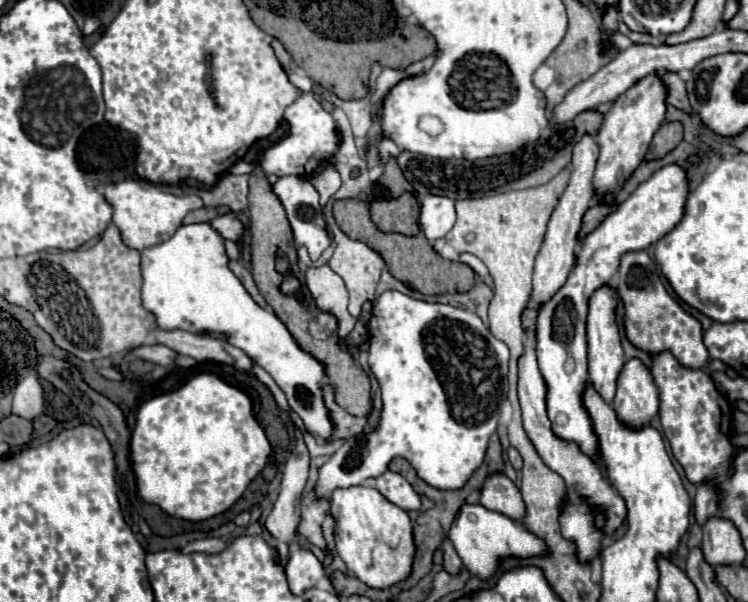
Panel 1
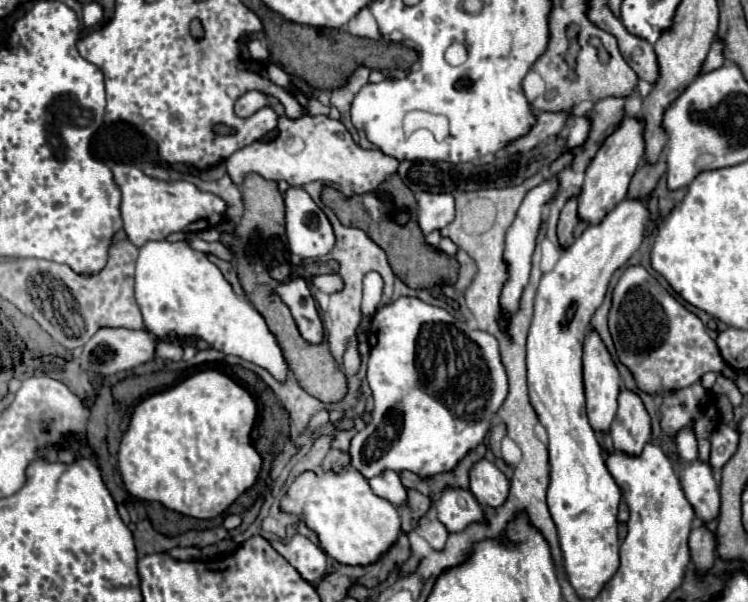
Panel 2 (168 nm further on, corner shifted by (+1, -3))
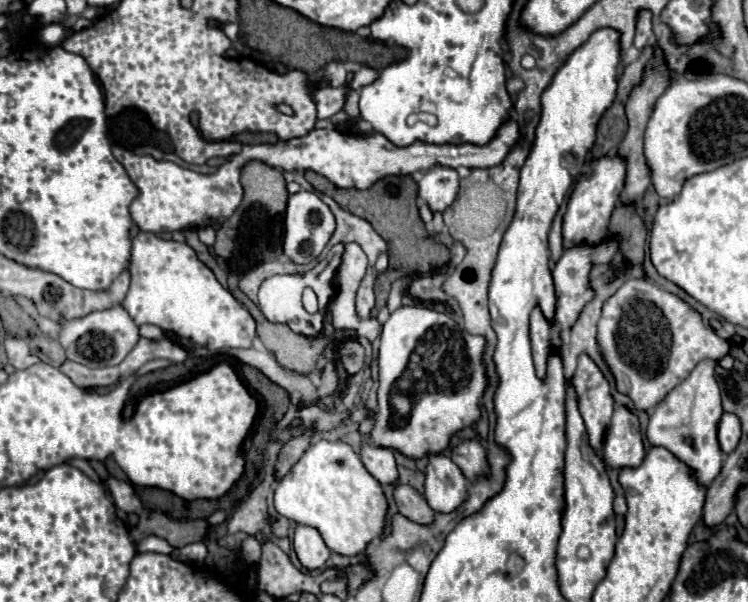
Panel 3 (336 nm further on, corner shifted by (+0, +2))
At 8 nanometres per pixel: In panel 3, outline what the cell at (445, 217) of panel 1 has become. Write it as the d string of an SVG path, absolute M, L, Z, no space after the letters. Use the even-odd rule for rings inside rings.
M434 166L418 182L418 196L426 200L432 212L444 212L454 204L458 184L460 180L454 168Z

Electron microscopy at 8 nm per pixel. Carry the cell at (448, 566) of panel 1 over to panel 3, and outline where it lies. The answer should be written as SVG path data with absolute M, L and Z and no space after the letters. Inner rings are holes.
M396 484L394 500L398 504L400 514L406 516L408 520L422 524L422 526L430 526L434 522L434 510L428 506L428 502L412 486Z

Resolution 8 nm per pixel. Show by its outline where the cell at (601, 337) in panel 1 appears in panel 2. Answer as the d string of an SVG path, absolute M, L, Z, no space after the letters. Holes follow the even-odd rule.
M589 331L585 337L585 347L583 347L583 385L585 385L585 399L587 399L587 417L593 427L593 431L609 433L611 421L617 413L617 395L621 389L621 379L619 371L611 361L611 355L607 353L607 347L599 339L595 331Z

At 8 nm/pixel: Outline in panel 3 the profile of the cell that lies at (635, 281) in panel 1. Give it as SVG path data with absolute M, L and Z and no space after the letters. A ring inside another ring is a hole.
M626 278L616 294L606 300L598 322L598 344L616 378L618 392L628 394L638 410L650 410L662 402L670 390L690 376L698 362L706 358L720 362L730 352L730 342L704 324L688 302L648 278Z

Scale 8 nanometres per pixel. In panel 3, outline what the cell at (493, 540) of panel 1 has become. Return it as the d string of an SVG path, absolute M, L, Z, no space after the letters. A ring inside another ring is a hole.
M430 456L426 466L426 502L434 512L454 512L468 496L468 480L448 456Z

